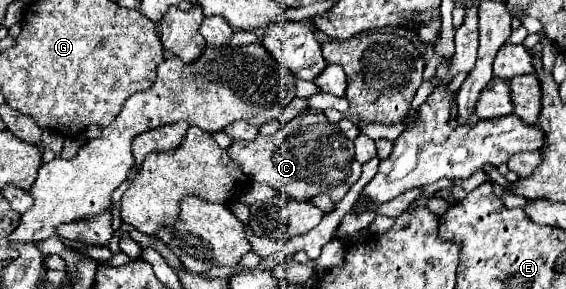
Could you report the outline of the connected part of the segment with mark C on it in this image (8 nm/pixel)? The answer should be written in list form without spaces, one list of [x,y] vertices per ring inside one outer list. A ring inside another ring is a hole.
[[[305,113],[281,125],[281,129],[269,137],[233,141],[227,153],[247,177],[285,191],[297,201],[309,201],[323,193],[333,201],[341,201],[361,175],[361,163],[353,157],[355,145],[343,135],[341,127],[331,123],[323,113]]]

